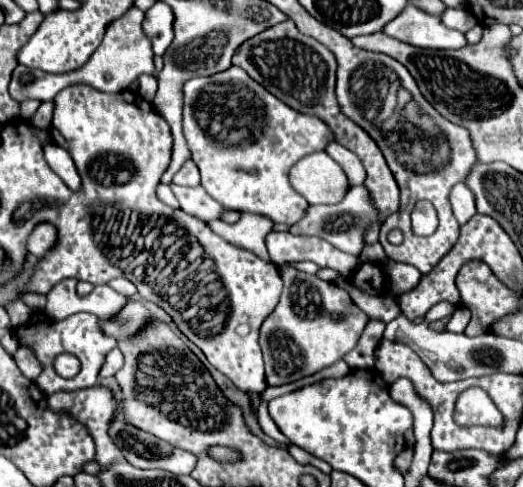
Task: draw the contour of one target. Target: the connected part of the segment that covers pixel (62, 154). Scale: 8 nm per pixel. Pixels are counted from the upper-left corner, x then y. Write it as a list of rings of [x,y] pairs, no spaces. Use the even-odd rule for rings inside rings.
[[[47,144],[43,148],[44,158],[49,164],[49,168],[71,188],[71,190],[79,190],[81,186],[81,178],[73,158],[69,156],[67,150],[63,150],[61,146],[55,146],[55,144]]]

